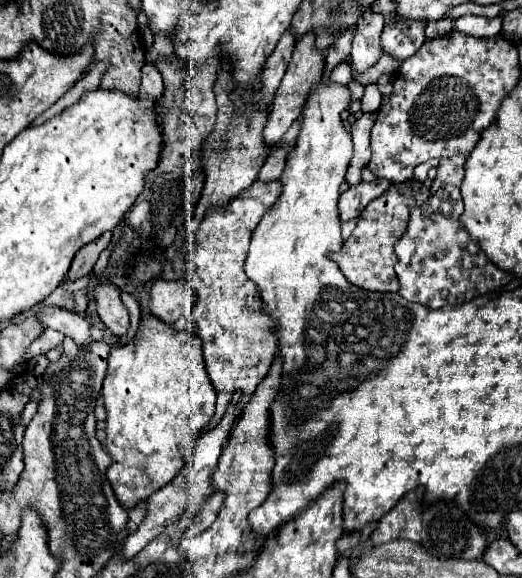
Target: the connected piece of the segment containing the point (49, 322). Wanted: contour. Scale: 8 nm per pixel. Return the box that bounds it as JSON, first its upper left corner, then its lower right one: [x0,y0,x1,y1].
[35,306,91,346]

